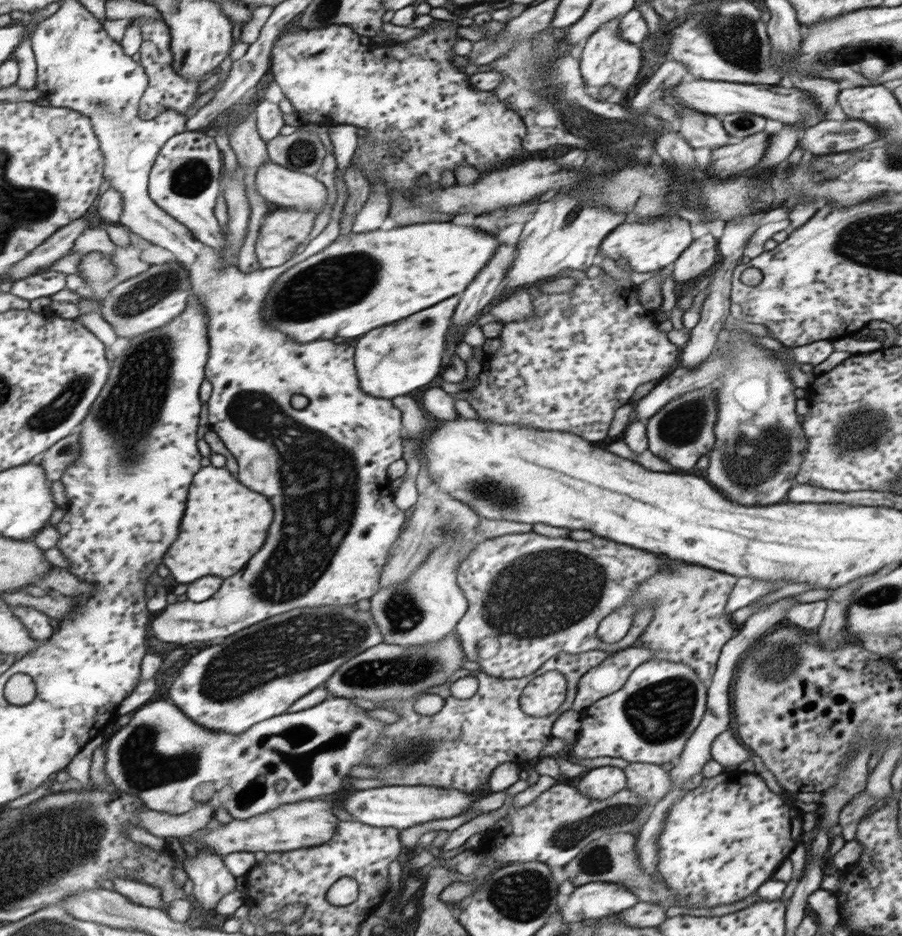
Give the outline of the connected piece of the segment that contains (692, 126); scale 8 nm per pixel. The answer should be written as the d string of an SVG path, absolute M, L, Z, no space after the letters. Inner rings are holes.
M679 105L675 107L682 113L678 132L692 147L717 149L730 144L730 134L714 115L684 109Z

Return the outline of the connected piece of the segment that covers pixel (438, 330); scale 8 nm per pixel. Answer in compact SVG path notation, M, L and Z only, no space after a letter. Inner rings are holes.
M452 296L442 304L434 304L434 308L426 308L426 312L400 320L402 324L376 328L370 336L362 336L356 342L357 374L362 392L378 398L396 398L430 384L440 372L446 334L450 330L450 322L453 322L456 304L458 300Z

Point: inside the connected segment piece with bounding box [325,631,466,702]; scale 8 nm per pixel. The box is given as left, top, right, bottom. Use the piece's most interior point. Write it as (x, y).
(388, 671)

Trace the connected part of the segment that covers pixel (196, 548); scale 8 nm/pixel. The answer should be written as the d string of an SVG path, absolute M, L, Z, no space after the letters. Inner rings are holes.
M202 468L198 484L194 484L194 492L190 492L186 532L182 532L182 540L170 550L170 560L166 560L166 564L182 584L192 584L202 576L230 578L242 572L266 546L274 520L276 508L268 496L244 486L228 468Z

